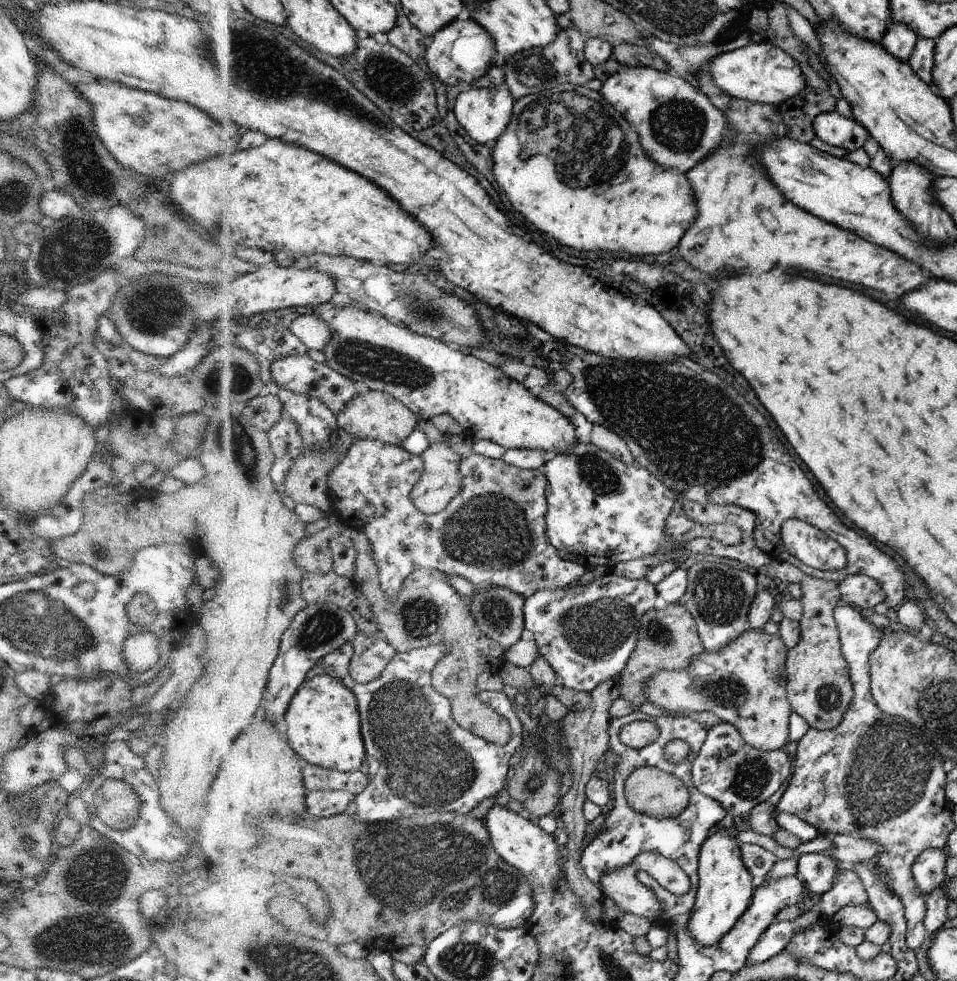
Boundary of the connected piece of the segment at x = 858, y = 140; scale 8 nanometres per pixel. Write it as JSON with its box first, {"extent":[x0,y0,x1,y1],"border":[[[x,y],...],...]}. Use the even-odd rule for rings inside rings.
{"extent":[813,111,869,152],"border":[[[838,111],[820,113],[813,122],[816,137],[833,147],[848,152],[862,149],[869,132],[854,118],[842,116]]]}

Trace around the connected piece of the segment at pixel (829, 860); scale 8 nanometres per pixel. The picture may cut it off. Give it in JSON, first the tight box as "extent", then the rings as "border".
{"extent":[797,853,840,895],"border":[[[805,853],[797,861],[797,875],[814,894],[823,895],[840,874],[837,862],[827,853]]]}

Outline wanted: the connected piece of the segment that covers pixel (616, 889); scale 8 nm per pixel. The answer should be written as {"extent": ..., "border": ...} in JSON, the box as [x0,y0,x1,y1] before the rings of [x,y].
{"extent":[600,866,662,923],"border":[[[632,866],[614,870],[600,881],[605,899],[611,899],[623,913],[631,913],[660,923],[662,906],[656,894],[638,881],[637,871]]]}

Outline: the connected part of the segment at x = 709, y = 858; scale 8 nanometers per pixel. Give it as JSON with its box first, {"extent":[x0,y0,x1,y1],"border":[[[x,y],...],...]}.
{"extent":[689,826,755,945],"border":[[[719,826],[706,839],[701,850],[697,901],[689,921],[690,934],[701,945],[713,945],[720,941],[737,924],[752,902],[755,884],[752,884],[752,872],[741,855],[742,842],[742,835],[730,836]]]}

